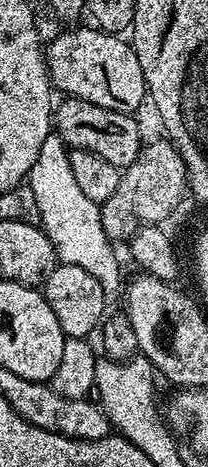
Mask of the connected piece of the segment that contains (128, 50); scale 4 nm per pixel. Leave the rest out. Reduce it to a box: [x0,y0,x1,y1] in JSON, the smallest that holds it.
[44,25,147,116]

